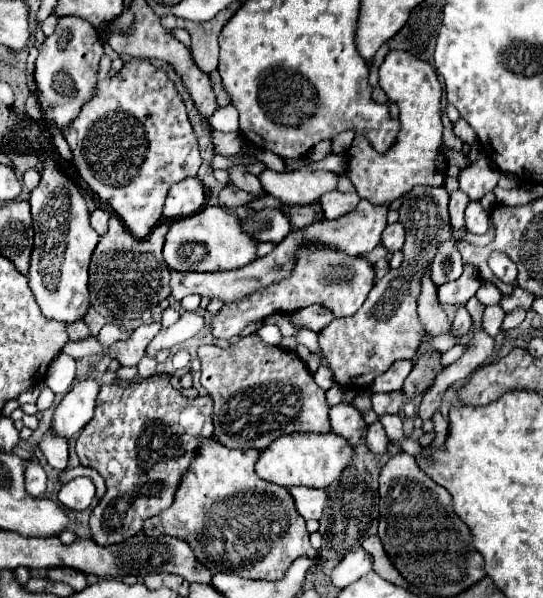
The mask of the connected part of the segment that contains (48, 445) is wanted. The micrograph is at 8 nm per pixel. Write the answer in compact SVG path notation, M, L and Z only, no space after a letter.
M45 431L39 441L39 449L43 451L43 455L51 467L55 467L55 469L67 467L67 439L55 435L53 431Z

